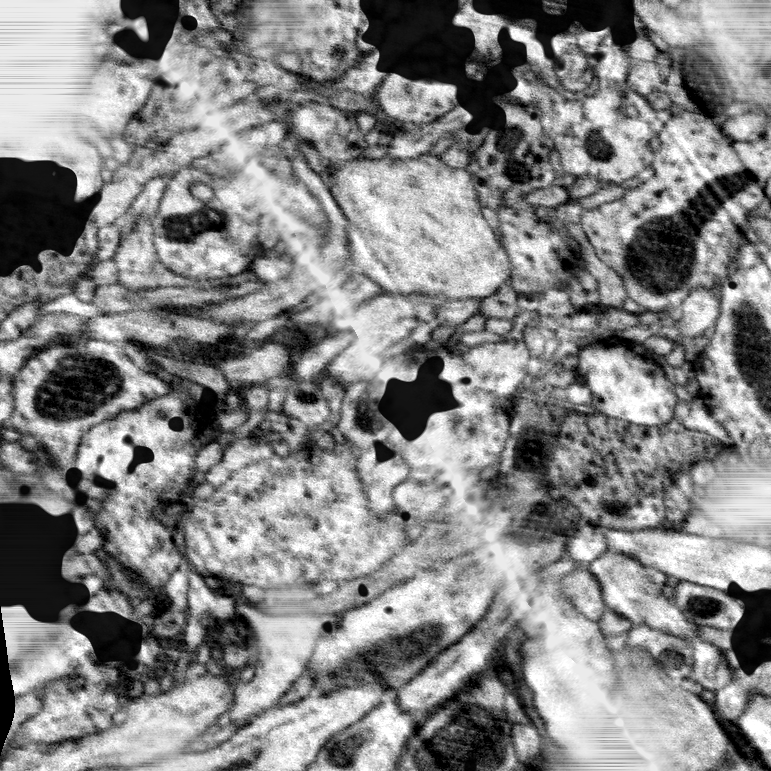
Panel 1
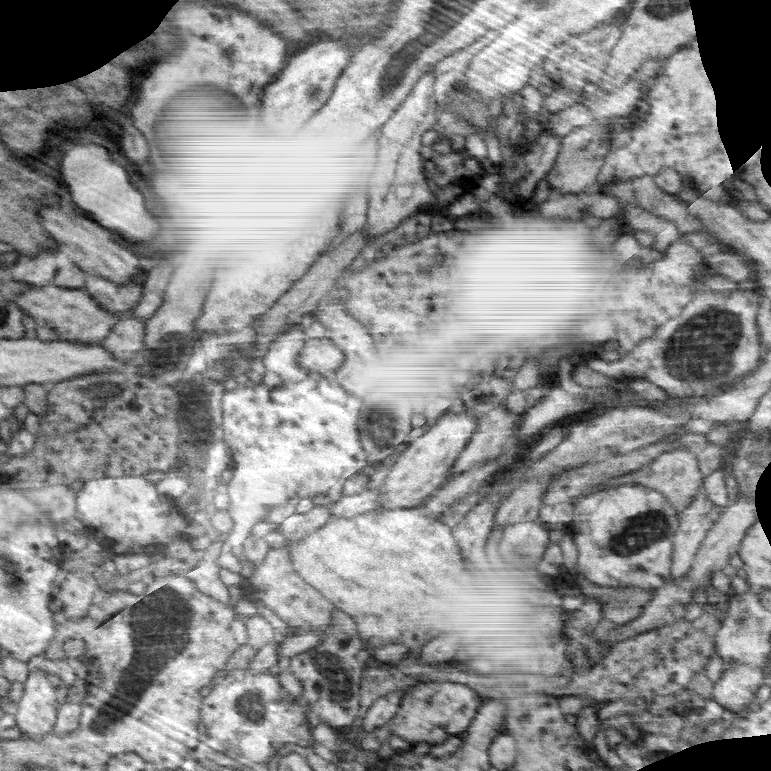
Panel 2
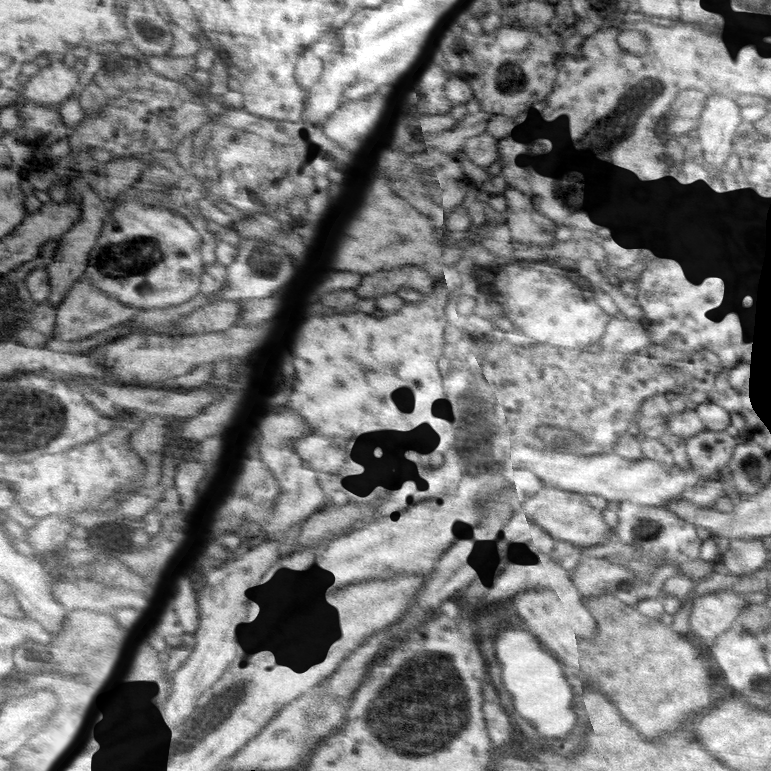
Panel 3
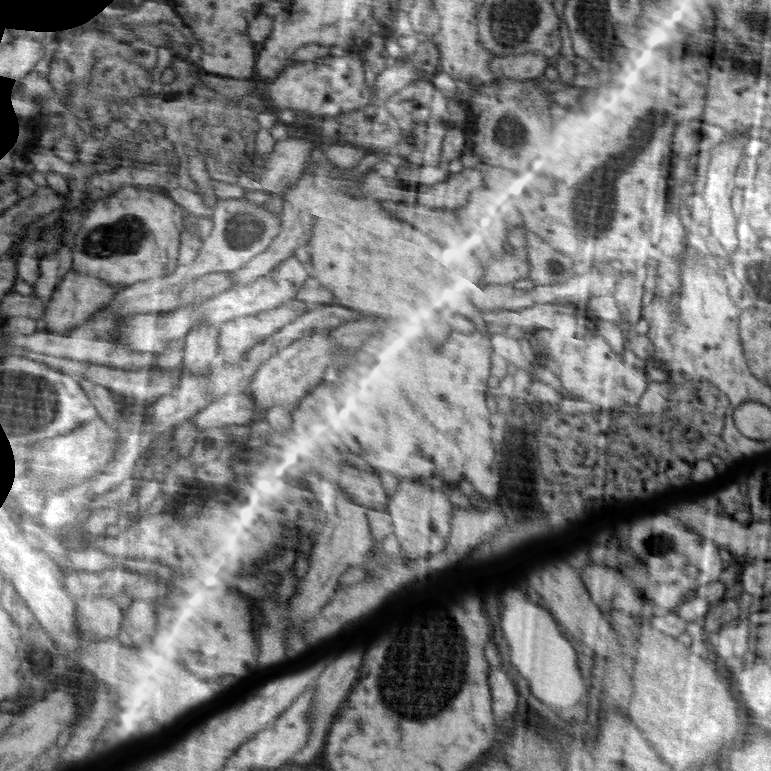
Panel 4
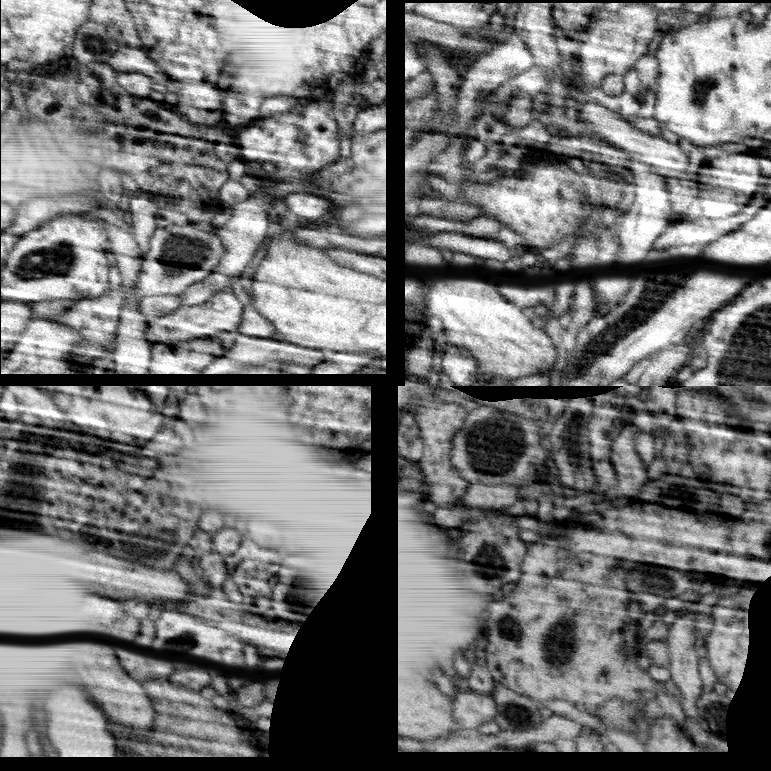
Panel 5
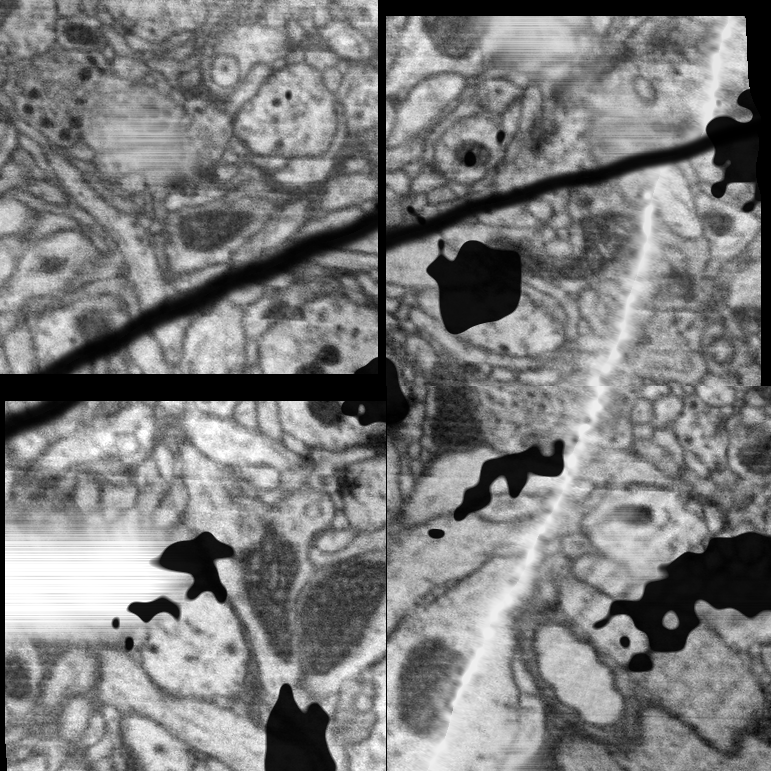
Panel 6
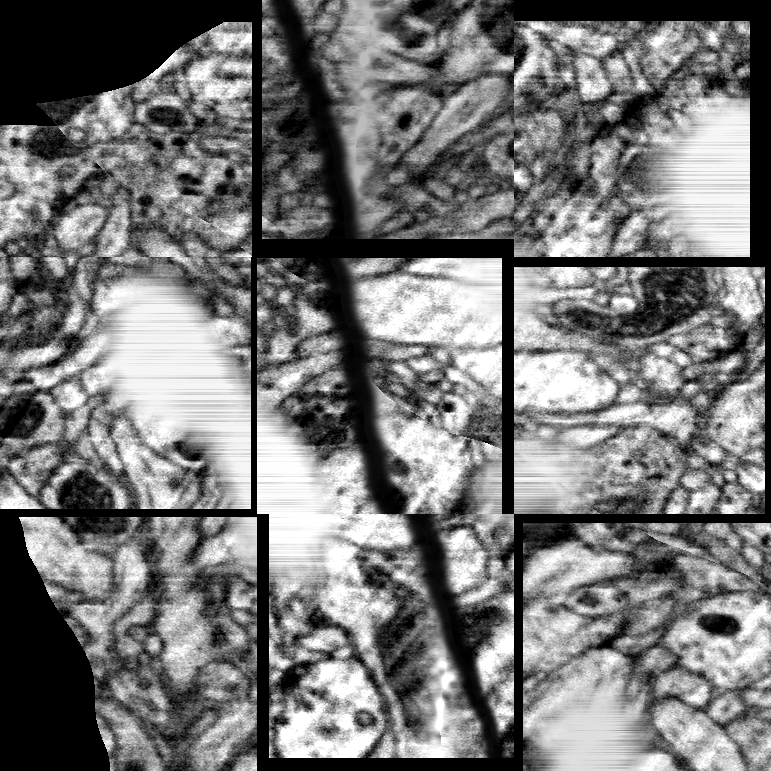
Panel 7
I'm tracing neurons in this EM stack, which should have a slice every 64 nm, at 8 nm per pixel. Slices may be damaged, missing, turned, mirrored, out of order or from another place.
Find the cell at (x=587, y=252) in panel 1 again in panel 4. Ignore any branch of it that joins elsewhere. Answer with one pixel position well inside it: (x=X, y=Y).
(x=546, y=265)

